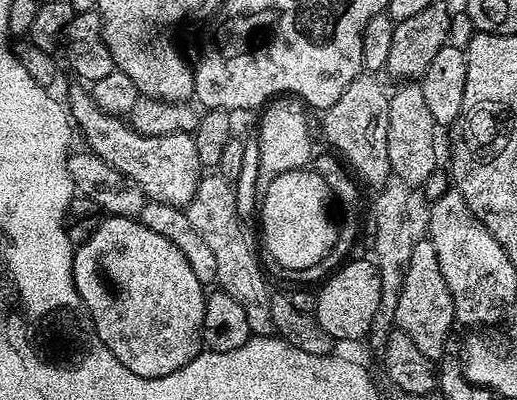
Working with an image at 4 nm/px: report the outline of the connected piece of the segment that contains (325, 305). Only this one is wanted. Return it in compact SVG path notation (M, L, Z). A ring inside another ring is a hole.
M370 258L354 259L344 262L338 271L328 275L315 297L315 320L336 341L359 339L362 335L364 338L370 332L381 305L381 277L374 262Z

